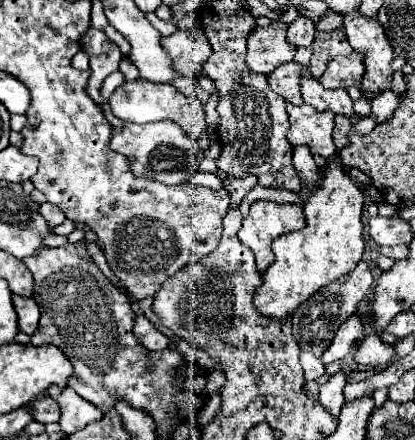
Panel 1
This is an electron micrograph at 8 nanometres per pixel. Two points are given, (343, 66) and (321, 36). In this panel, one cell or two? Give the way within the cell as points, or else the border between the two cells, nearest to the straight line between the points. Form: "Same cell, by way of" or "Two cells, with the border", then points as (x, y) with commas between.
Two cells, with the border (319, 80), (326, 72), (329, 60), (339, 56), (350, 55), (354, 51)

